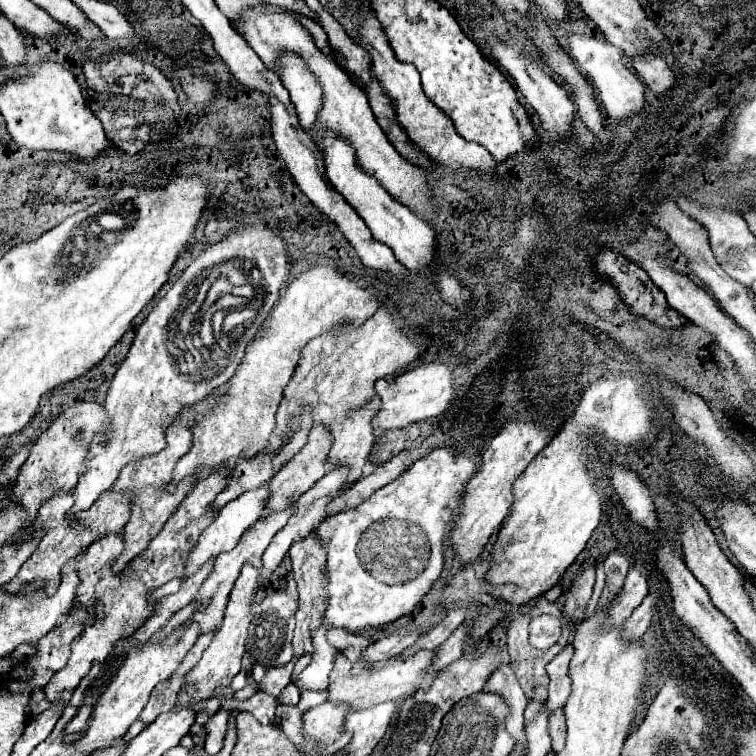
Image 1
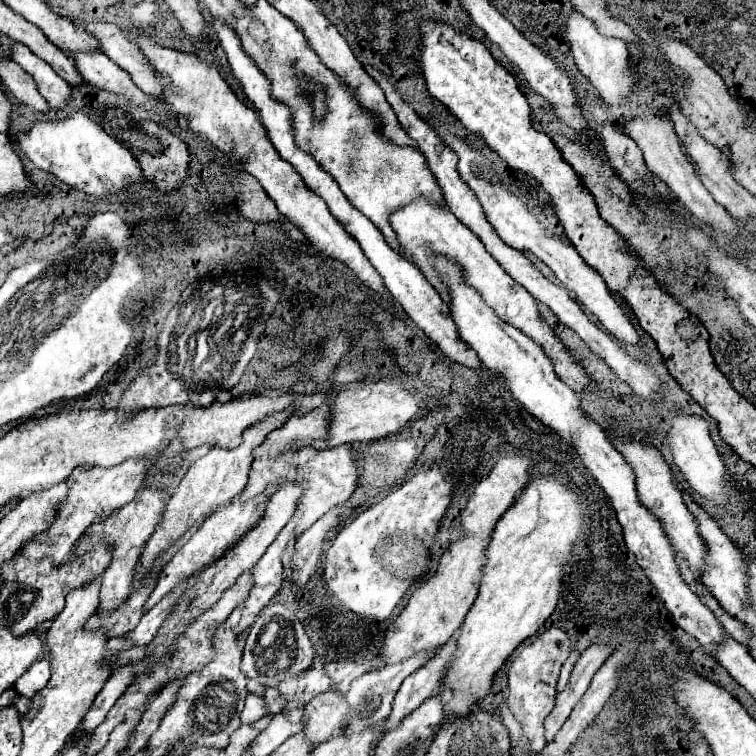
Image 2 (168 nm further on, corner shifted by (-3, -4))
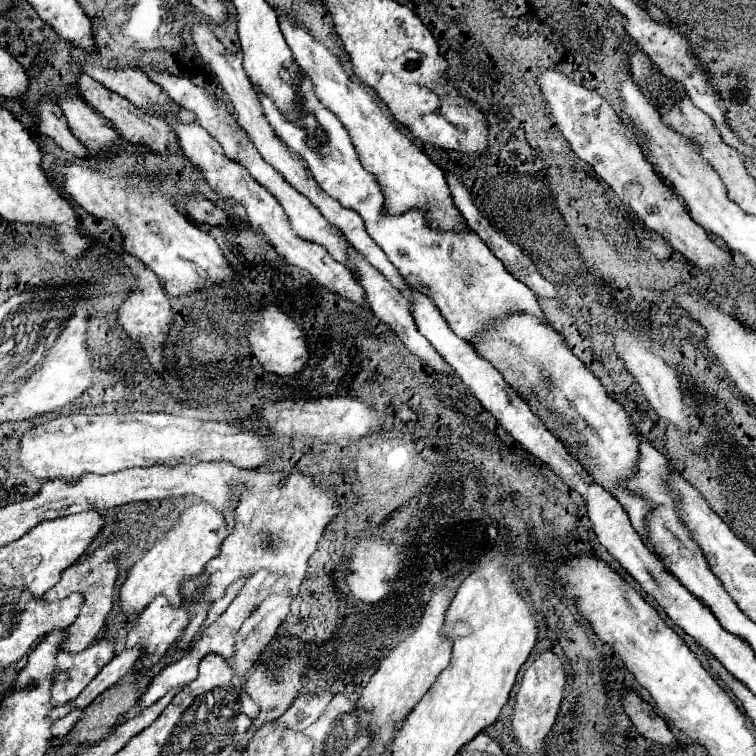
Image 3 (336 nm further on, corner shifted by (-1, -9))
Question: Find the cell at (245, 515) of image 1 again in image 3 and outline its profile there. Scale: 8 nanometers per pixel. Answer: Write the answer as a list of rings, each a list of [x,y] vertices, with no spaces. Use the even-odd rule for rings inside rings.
[[[138,646],[134,648],[124,648],[120,654],[116,654],[94,678],[92,682],[80,692],[80,696],[74,700],[74,706],[88,706],[98,694],[102,694],[104,690],[108,690],[112,684],[116,684],[140,658],[140,650]]]

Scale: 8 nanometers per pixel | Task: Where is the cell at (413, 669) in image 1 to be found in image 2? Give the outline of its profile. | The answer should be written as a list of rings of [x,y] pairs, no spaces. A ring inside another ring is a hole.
[[[330,689],[322,695],[316,695],[304,707],[304,727],[302,733],[312,745],[320,745],[336,735],[340,735],[342,727],[346,725],[348,703],[344,693]]]

